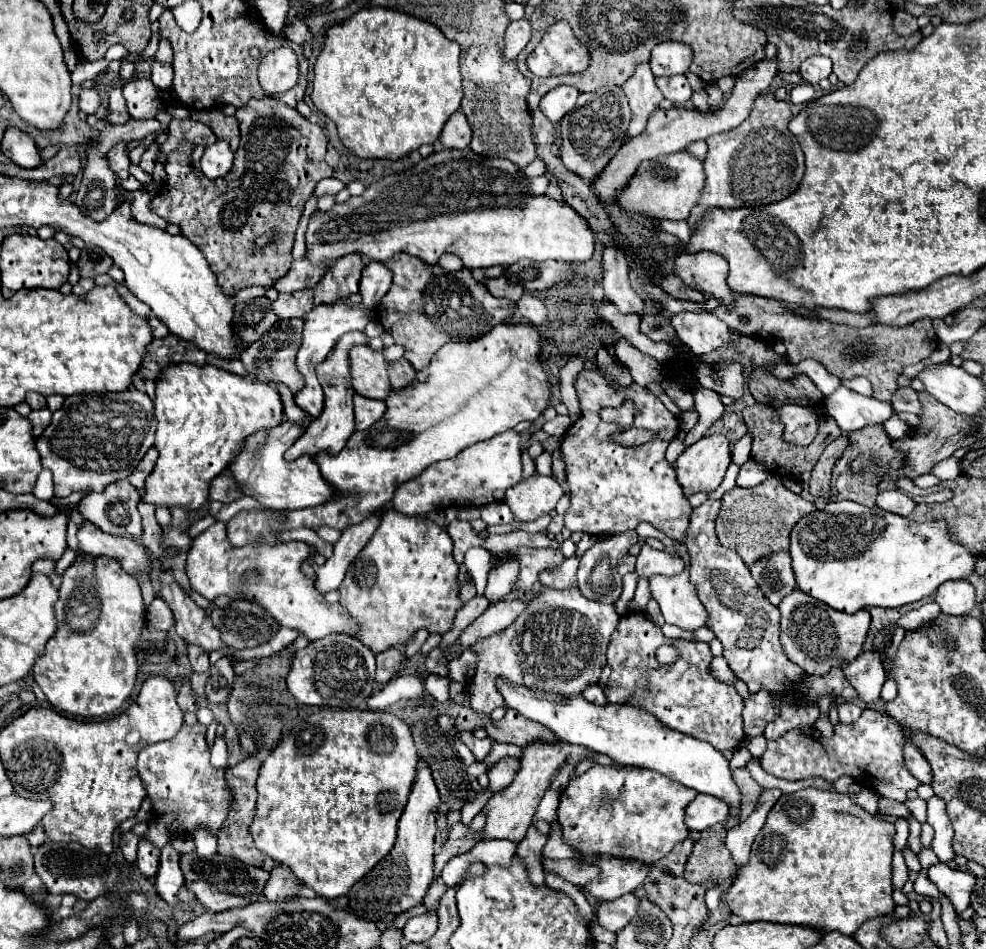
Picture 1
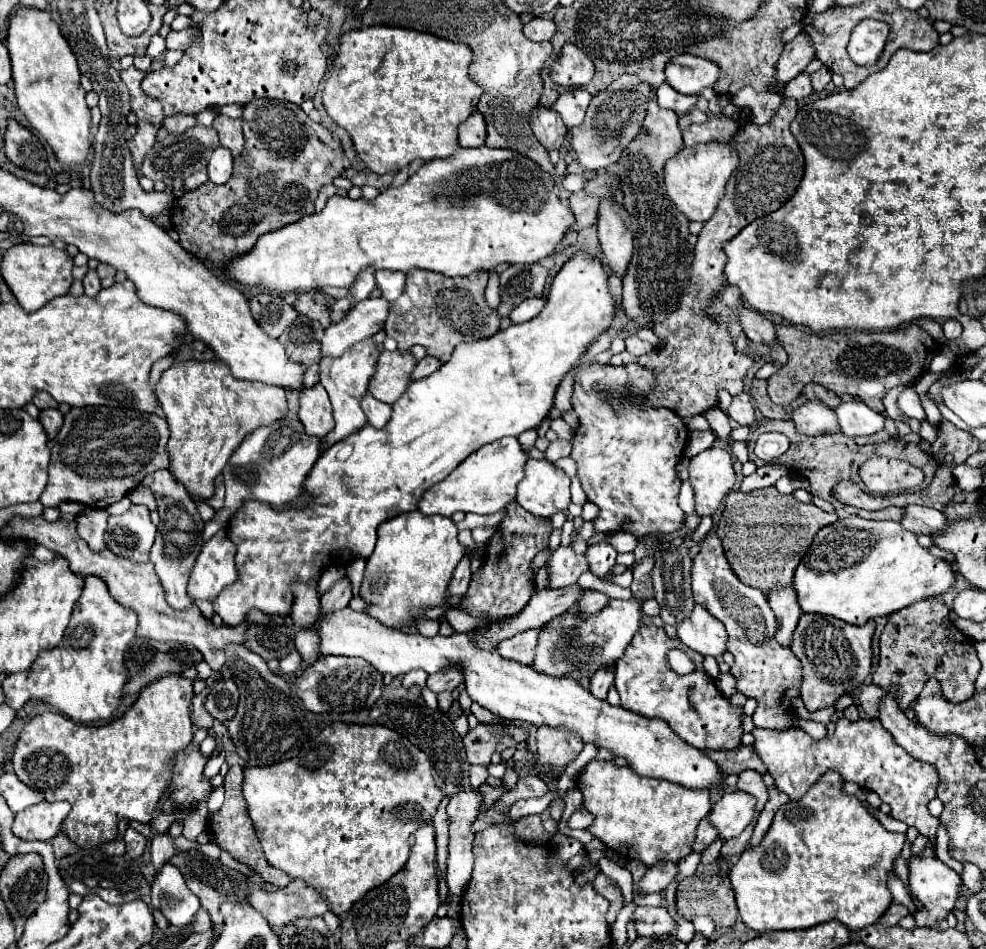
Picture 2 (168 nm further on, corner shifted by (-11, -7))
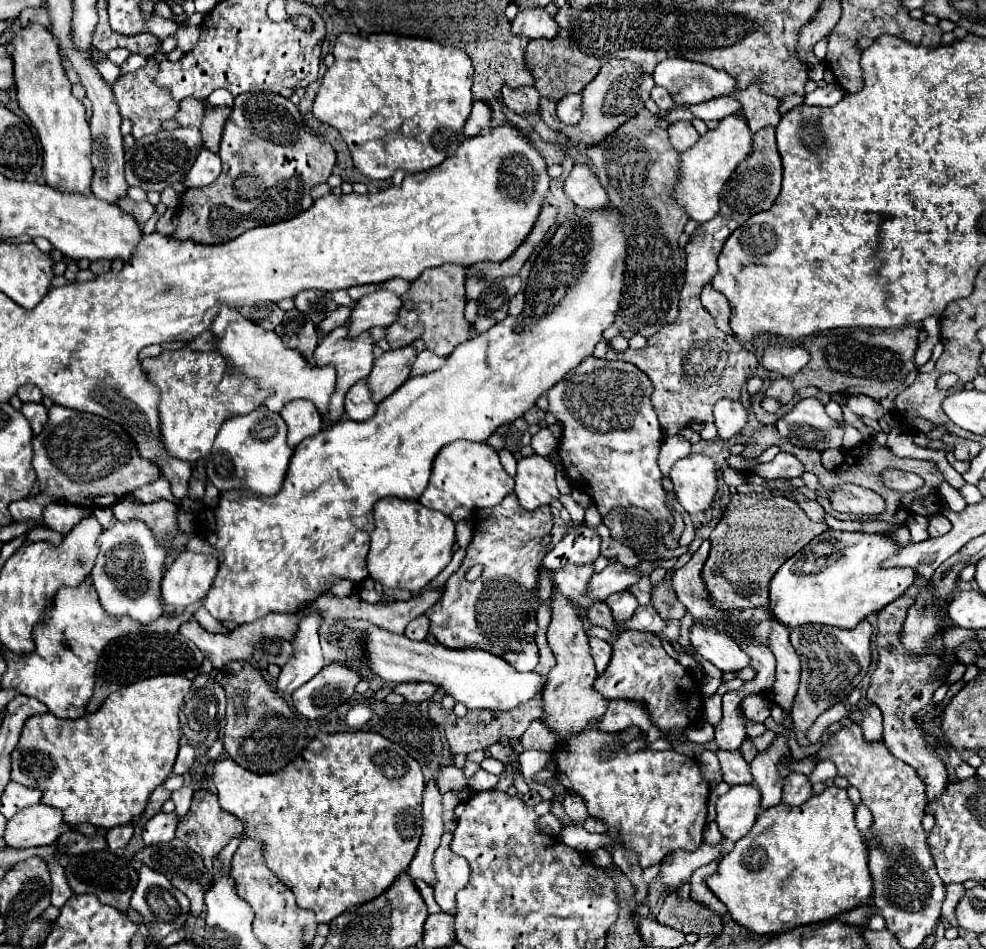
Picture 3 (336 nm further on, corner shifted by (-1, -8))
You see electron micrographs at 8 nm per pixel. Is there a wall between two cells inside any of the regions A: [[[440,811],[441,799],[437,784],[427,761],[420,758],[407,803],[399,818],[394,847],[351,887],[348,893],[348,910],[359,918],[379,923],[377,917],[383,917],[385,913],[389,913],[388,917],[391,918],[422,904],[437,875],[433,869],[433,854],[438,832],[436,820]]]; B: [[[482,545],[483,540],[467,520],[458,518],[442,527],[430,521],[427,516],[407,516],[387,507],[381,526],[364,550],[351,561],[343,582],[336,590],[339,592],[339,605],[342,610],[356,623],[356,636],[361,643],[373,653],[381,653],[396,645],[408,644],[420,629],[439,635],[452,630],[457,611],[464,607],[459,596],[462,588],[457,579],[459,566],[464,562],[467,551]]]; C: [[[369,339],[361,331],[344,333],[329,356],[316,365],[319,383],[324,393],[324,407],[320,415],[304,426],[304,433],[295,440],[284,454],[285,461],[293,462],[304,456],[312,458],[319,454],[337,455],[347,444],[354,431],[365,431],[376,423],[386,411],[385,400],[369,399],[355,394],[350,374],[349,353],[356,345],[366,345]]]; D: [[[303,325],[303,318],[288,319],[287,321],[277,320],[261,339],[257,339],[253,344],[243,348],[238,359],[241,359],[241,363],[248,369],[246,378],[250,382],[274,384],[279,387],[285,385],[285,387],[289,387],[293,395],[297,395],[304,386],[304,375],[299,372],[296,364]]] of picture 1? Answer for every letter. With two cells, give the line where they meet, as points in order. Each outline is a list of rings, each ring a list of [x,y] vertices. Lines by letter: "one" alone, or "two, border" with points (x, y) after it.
A: one
B: two, border (445, 527), (453, 545), (453, 558), (459, 565)
C: two, border (356, 394), (351, 399), (355, 430)
D: one

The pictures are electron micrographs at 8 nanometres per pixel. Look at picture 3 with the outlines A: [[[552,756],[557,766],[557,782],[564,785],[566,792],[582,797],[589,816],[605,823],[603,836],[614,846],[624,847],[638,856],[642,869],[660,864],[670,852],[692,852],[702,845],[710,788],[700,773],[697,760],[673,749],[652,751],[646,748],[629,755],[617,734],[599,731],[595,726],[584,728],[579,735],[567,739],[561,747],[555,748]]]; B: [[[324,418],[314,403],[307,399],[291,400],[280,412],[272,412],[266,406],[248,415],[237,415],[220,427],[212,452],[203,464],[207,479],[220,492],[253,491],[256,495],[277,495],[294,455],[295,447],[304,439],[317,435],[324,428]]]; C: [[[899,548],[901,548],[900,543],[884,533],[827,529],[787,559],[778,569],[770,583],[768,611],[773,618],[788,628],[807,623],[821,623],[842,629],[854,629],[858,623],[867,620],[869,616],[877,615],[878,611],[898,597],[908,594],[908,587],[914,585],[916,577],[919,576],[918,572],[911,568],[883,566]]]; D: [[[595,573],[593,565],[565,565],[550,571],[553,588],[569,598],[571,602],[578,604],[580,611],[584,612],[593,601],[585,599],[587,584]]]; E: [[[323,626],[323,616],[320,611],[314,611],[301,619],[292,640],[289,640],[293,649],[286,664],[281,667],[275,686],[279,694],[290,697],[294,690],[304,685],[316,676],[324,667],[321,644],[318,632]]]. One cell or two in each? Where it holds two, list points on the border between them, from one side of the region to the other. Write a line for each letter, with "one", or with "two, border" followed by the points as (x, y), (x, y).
A: one
B: two, border (279, 412), (278, 414), (286, 425), (286, 441), (294, 448)
C: one
D: one
E: one

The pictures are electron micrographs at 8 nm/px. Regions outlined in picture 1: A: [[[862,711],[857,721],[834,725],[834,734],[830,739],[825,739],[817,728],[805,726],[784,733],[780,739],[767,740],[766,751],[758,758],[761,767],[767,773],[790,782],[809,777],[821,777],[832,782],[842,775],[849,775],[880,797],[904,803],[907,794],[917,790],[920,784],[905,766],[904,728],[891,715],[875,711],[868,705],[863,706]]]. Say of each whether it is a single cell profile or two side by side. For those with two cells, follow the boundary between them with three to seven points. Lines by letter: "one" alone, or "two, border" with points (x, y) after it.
A: one

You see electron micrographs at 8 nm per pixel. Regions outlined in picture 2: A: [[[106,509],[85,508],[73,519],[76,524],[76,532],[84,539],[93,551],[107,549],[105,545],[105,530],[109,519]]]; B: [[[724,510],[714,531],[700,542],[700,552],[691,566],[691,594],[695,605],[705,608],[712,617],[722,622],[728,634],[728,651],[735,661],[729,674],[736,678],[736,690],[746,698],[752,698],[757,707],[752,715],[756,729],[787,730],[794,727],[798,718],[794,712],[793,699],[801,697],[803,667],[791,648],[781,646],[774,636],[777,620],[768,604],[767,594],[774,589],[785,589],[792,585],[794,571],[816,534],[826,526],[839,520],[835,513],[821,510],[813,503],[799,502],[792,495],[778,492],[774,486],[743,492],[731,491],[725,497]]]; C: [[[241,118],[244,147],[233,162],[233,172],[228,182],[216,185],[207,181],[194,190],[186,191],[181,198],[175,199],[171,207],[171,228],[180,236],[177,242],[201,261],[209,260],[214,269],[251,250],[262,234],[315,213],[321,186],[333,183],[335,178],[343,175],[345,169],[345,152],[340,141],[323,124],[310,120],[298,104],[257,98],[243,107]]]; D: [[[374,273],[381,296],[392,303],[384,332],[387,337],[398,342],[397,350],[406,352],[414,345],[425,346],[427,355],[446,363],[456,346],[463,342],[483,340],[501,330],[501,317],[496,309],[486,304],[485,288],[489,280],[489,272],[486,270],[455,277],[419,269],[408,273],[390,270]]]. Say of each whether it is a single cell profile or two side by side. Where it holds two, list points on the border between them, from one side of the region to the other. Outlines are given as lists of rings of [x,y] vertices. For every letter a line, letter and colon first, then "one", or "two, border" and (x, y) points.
A: one
B: two, border (714, 531), (720, 540), (731, 571), (746, 585), (756, 587), (766, 595)
C: one
D: two, border (406, 273), (403, 292), (393, 303)

